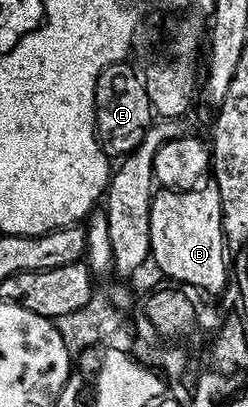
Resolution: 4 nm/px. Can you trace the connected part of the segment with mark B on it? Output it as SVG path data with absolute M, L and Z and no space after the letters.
M209 183L209 185L202 184L200 187L191 188L177 192L164 188L158 188L153 195L153 202L151 203L151 243L149 244L149 252L151 254L152 264L157 264L167 276L170 277L170 282L180 283L181 285L193 285L200 289L202 294L209 295L209 293L217 293L226 288L227 280L225 281L225 273L227 277L227 242L225 239L225 226L223 224L223 214L221 212L221 192L216 187L216 184Z

